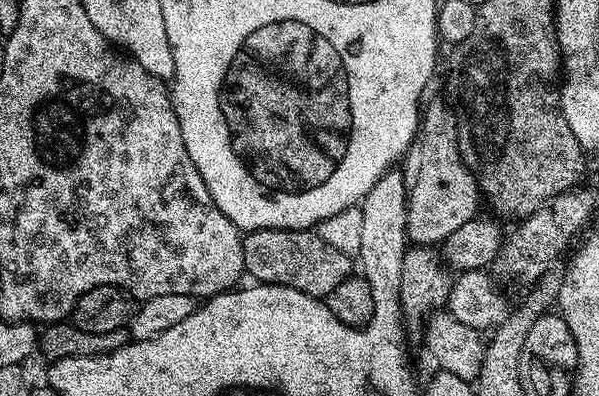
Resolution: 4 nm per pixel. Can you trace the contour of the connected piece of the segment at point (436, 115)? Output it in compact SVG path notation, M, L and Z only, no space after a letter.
M447 100L432 101L423 106L418 130L420 162L416 165L416 178L411 178L406 211L407 240L413 246L439 246L462 223L470 223L477 216L476 208L482 205L476 176L466 167L458 147L456 113Z

